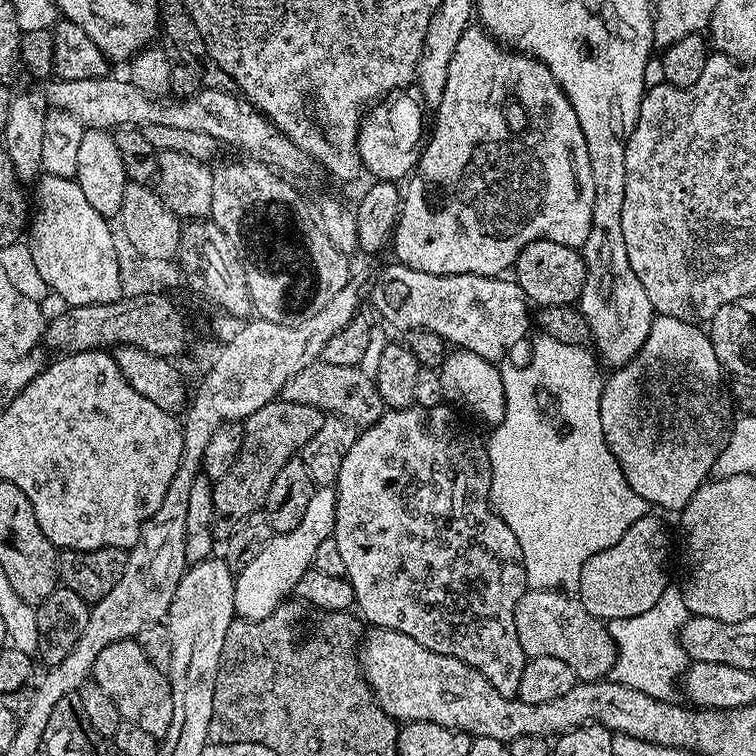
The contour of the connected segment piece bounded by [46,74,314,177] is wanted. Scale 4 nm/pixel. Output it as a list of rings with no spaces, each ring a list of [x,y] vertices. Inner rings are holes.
[[[109,74],[102,78],[81,80],[57,79],[56,84],[46,88],[46,96],[53,109],[68,112],[78,118],[78,122],[82,122],[85,128],[112,130],[117,126],[146,124],[174,126],[181,130],[195,130],[198,134],[210,134],[210,138],[221,145],[241,148],[244,151],[241,153],[260,160],[289,177],[304,176],[314,167],[311,156],[300,149],[286,133],[281,132],[259,108],[249,104],[247,99],[241,98],[235,91],[204,86],[192,96],[153,98],[138,90],[131,79],[115,80],[114,76]]]

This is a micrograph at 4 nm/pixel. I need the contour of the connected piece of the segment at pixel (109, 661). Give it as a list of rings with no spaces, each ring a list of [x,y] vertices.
[[[135,639],[110,642],[110,646],[98,654],[91,679],[110,694],[114,706],[118,706],[121,720],[134,722],[134,726],[142,726],[158,738],[167,734],[170,720],[174,718],[172,685],[167,675],[148,661],[148,655]]]

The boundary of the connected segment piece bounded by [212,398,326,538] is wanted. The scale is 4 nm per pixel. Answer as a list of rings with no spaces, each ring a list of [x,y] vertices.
[[[277,398],[271,400],[266,406],[262,406],[262,410],[254,410],[254,414],[250,414],[242,421],[244,426],[242,450],[234,466],[226,470],[226,478],[215,481],[212,485],[212,501],[216,515],[214,532],[217,537],[227,537],[228,533],[242,522],[242,518],[261,511],[268,504],[270,486],[274,486],[274,477],[278,474],[278,470],[282,470],[282,466],[286,466],[286,462],[293,459],[303,449],[304,443],[309,438],[318,434],[318,430],[322,430],[322,422],[325,418],[326,413],[321,408],[311,408],[306,404],[295,404],[289,400]]]

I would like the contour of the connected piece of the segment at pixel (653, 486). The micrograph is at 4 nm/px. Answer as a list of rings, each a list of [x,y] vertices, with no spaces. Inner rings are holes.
[[[657,315],[650,326],[650,334],[646,334],[646,342],[642,346],[642,350],[638,355],[624,365],[623,368],[615,369],[604,381],[604,389],[600,395],[600,413],[602,414],[602,434],[606,438],[606,446],[610,450],[610,454],[614,454],[614,458],[618,462],[618,466],[622,470],[622,474],[626,478],[626,482],[630,482],[630,490],[634,490],[634,494],[638,494],[650,506],[656,504],[660,508],[676,508],[682,510],[690,502],[690,498],[700,489],[705,480],[712,476],[712,467],[718,458],[722,447],[722,432],[720,436],[720,428],[716,424],[712,424],[712,408],[708,404],[704,404],[704,396],[700,391],[704,388],[704,383],[707,380],[716,380],[722,376],[720,359],[718,354],[714,354],[714,346],[712,345],[711,335],[701,325],[691,324],[682,318],[670,318],[669,316]],[[652,376],[657,376],[660,379],[660,388],[666,395],[672,396],[681,388],[682,391],[671,400],[670,397],[664,396],[659,400],[658,397],[652,396]]]

